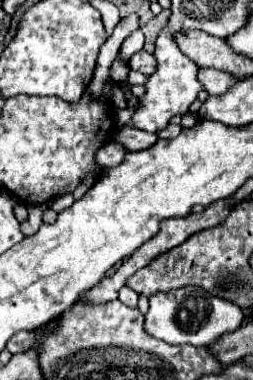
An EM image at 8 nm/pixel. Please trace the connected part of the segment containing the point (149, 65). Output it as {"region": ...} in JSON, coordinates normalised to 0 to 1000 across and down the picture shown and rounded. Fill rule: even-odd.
{"region":[[[545,134],[545,139],[530,139],[514,150],[506,171],[514,171],[522,187],[553,187],[569,197],[601,197],[609,182],[617,182],[617,155],[609,155],[609,145],[593,145],[577,134]]]}

